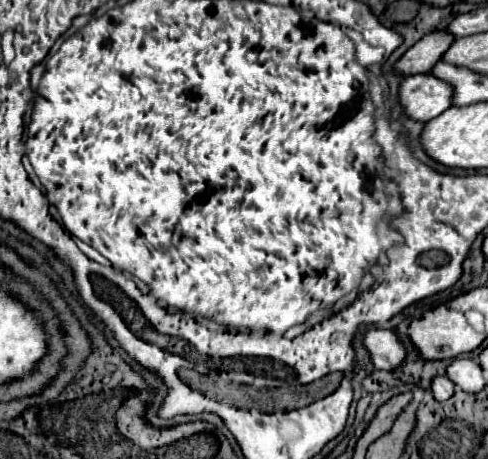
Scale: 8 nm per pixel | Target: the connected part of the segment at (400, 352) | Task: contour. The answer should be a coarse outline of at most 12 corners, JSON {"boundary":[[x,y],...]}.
{"boundary":[[369,331],[365,345],[373,365],[401,367],[409,353],[395,331]]}

